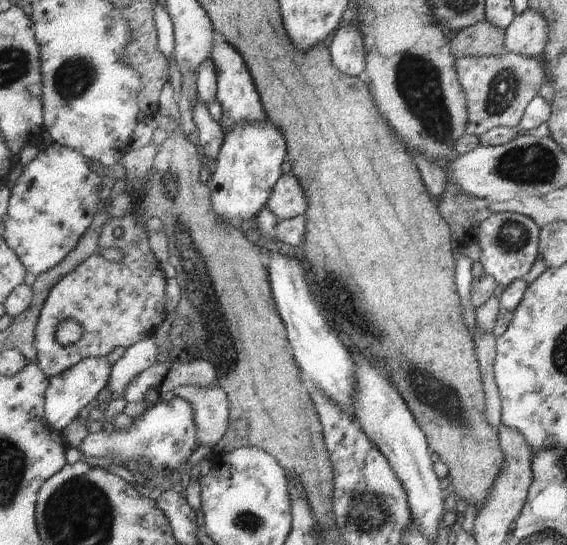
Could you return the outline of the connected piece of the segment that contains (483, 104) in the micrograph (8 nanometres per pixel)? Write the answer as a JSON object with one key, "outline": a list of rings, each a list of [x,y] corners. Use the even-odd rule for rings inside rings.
{"outline":[[[506,51],[491,57],[465,56],[457,60],[457,71],[466,94],[467,126],[465,132],[484,135],[494,127],[517,127],[525,106],[546,82],[540,57],[525,57]]]}

